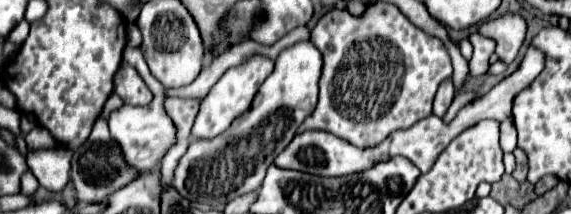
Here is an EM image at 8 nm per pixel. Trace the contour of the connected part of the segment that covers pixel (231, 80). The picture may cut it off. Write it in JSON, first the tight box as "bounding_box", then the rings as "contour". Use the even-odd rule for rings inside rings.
{"bounding_box":[191,56,275,140],"contour":[[[255,56],[255,58],[251,58],[249,62],[245,62],[241,66],[229,68],[219,78],[219,82],[209,90],[209,94],[201,100],[201,110],[199,110],[199,114],[195,118],[191,138],[193,140],[201,140],[201,138],[211,140],[211,138],[219,136],[221,132],[225,132],[231,126],[231,122],[249,108],[253,96],[257,94],[259,86],[265,82],[265,78],[273,72],[273,68],[275,68],[275,64],[269,58],[263,58],[263,56]]]}

